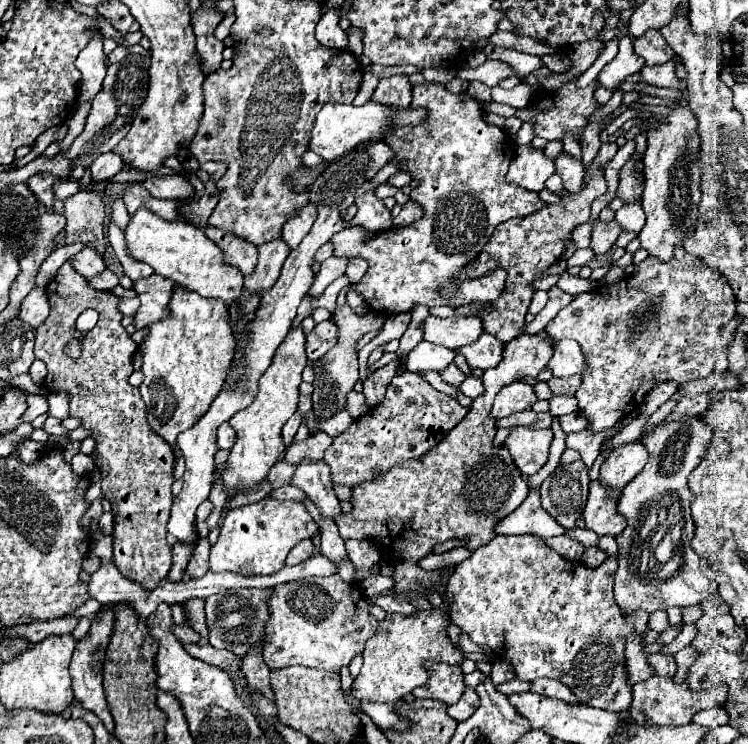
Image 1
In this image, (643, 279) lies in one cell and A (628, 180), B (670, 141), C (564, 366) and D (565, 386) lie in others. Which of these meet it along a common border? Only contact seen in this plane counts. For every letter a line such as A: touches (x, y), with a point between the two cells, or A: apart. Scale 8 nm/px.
A: apart
B: touches (669, 259)
C: touches (579, 346)
D: touches (579, 384)

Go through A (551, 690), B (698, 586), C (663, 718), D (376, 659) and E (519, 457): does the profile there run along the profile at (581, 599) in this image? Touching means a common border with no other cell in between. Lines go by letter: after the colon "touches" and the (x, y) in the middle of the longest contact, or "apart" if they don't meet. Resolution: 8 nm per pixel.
A: touches (562, 683)
B: touches (614, 598)
C: touches (632, 698)
D: touches (449, 606)
E: apart

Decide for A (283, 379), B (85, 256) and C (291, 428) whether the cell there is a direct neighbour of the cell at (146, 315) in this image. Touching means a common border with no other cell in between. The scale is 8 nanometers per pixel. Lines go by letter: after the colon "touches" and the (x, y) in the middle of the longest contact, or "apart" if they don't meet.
A: apart
B: apart
C: apart

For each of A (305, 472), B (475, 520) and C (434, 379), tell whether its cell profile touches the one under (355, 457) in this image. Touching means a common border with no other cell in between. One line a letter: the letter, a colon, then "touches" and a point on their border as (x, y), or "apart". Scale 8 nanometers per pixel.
A: touches (329, 470)
B: touches (415, 457)
C: touches (436, 388)

